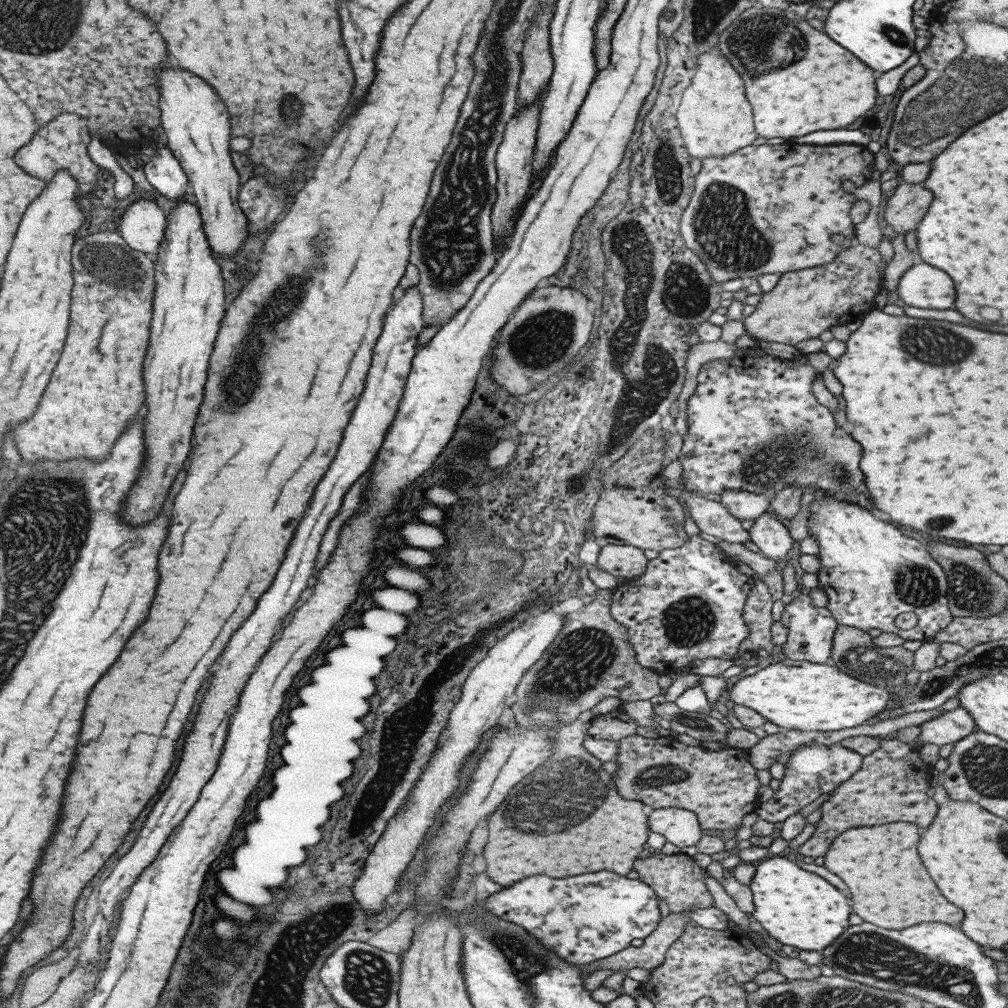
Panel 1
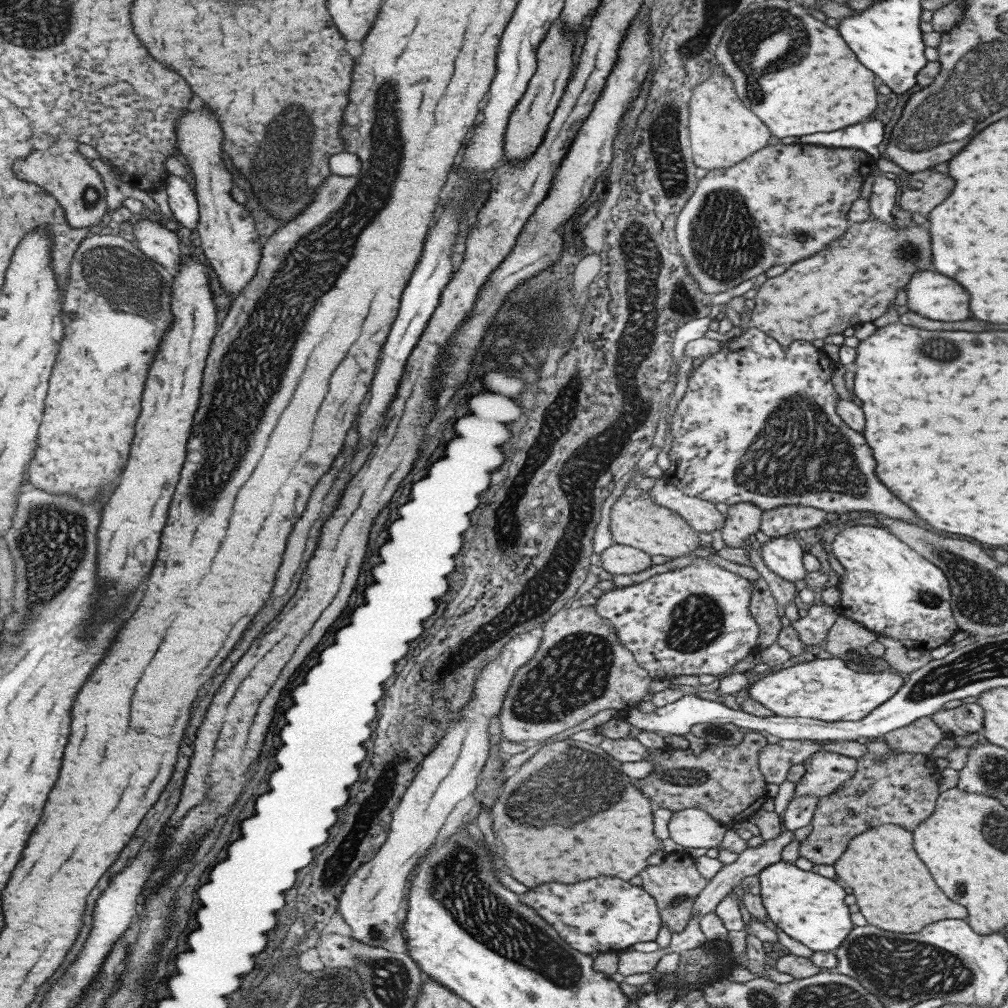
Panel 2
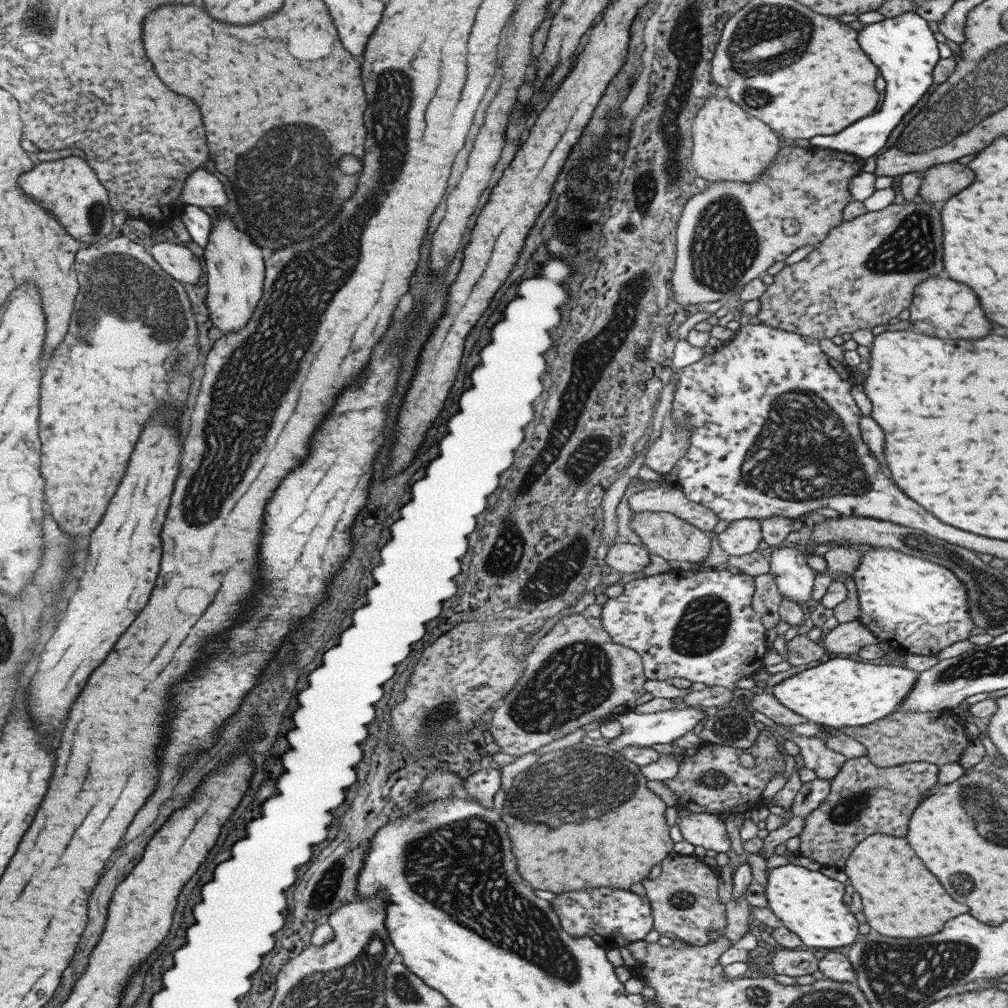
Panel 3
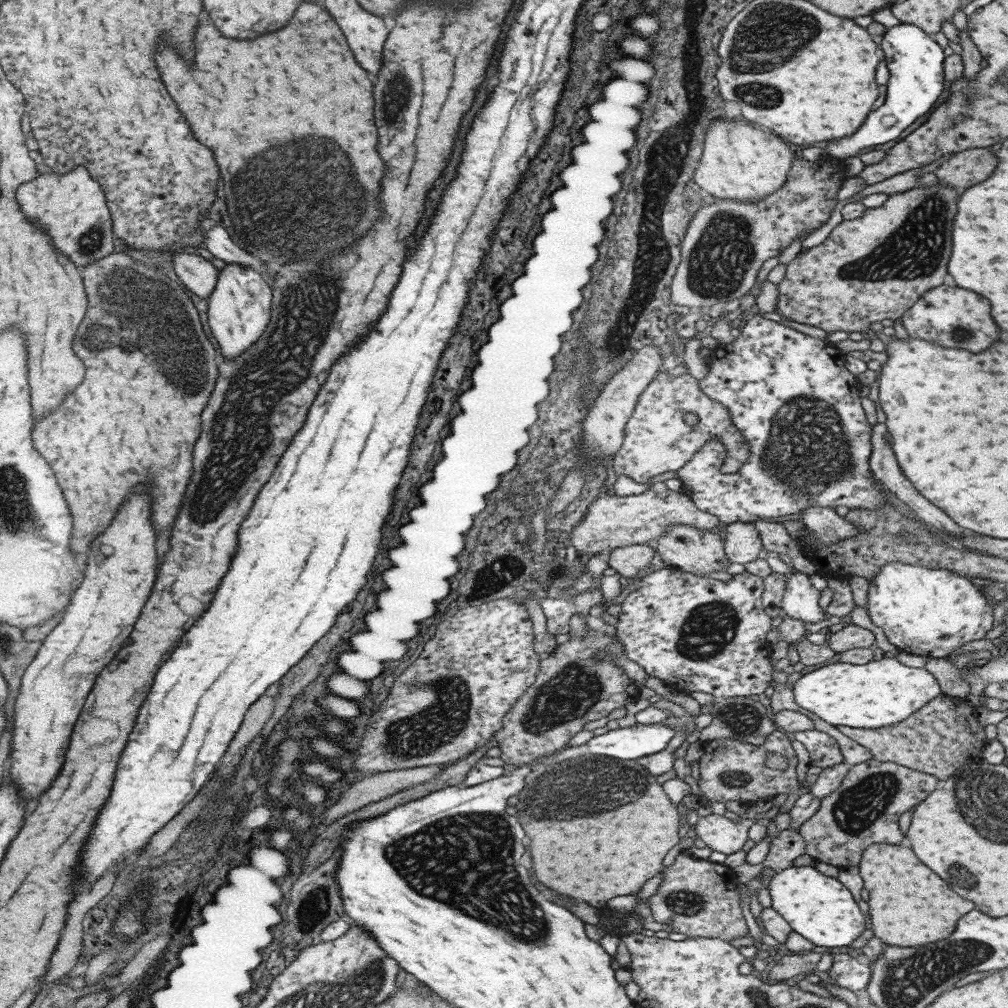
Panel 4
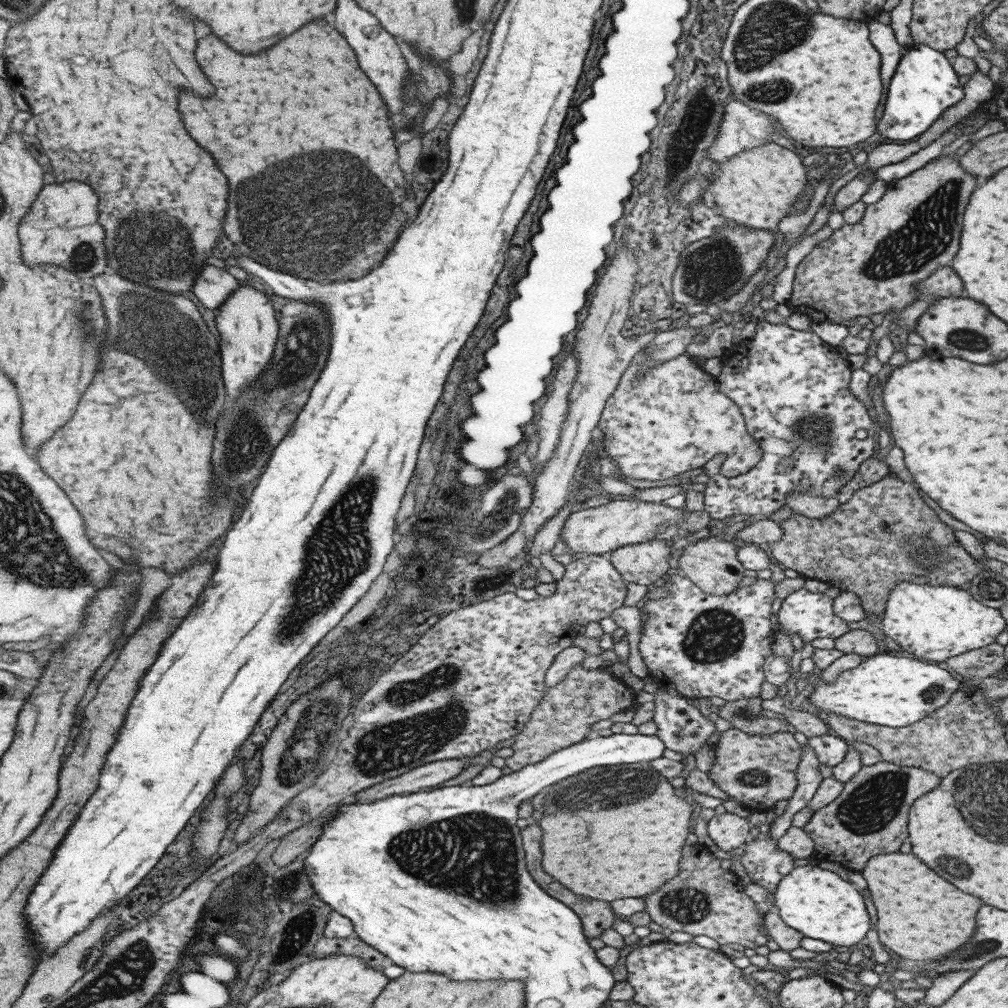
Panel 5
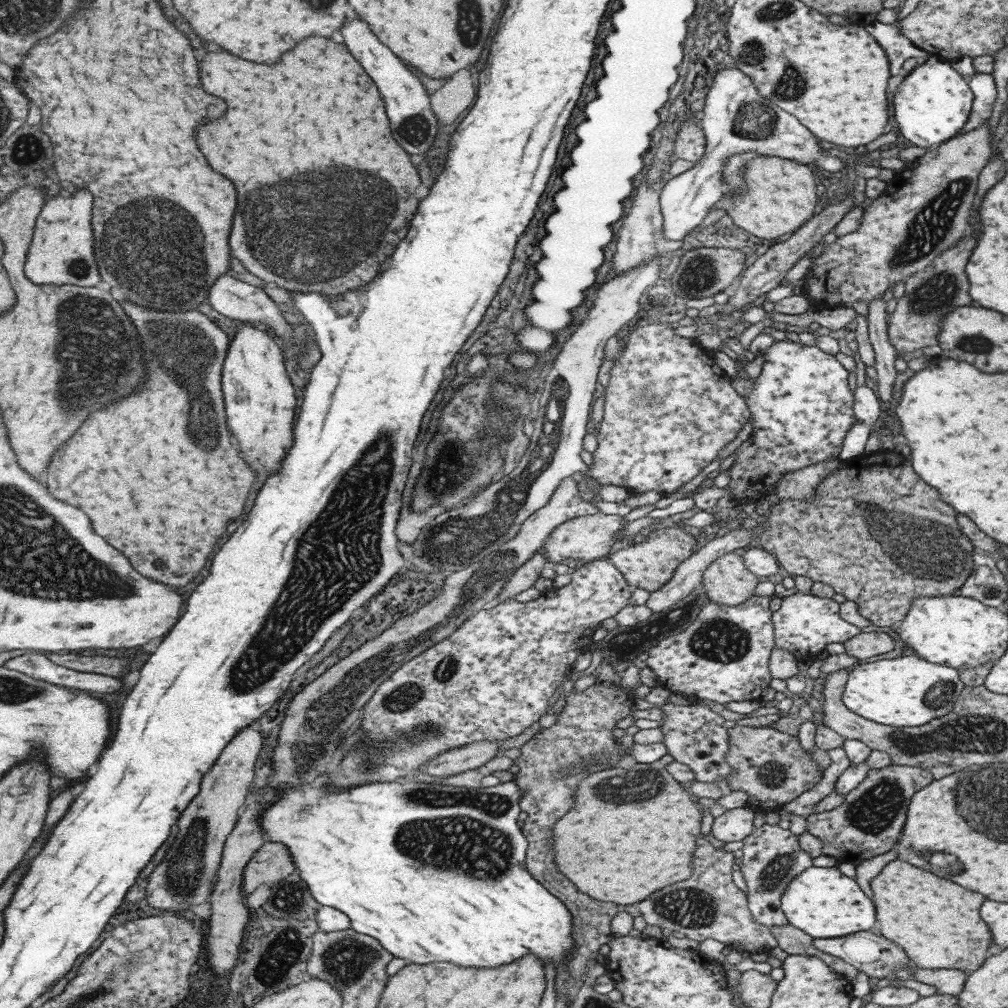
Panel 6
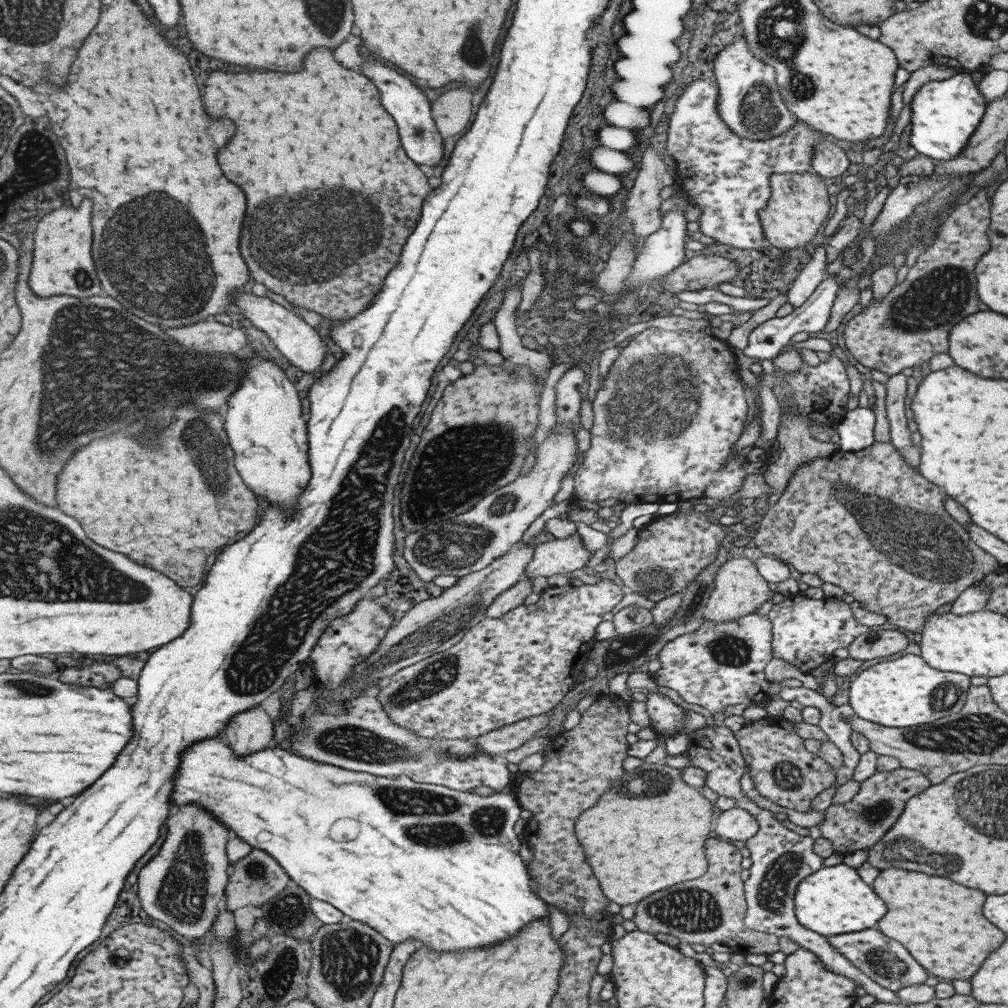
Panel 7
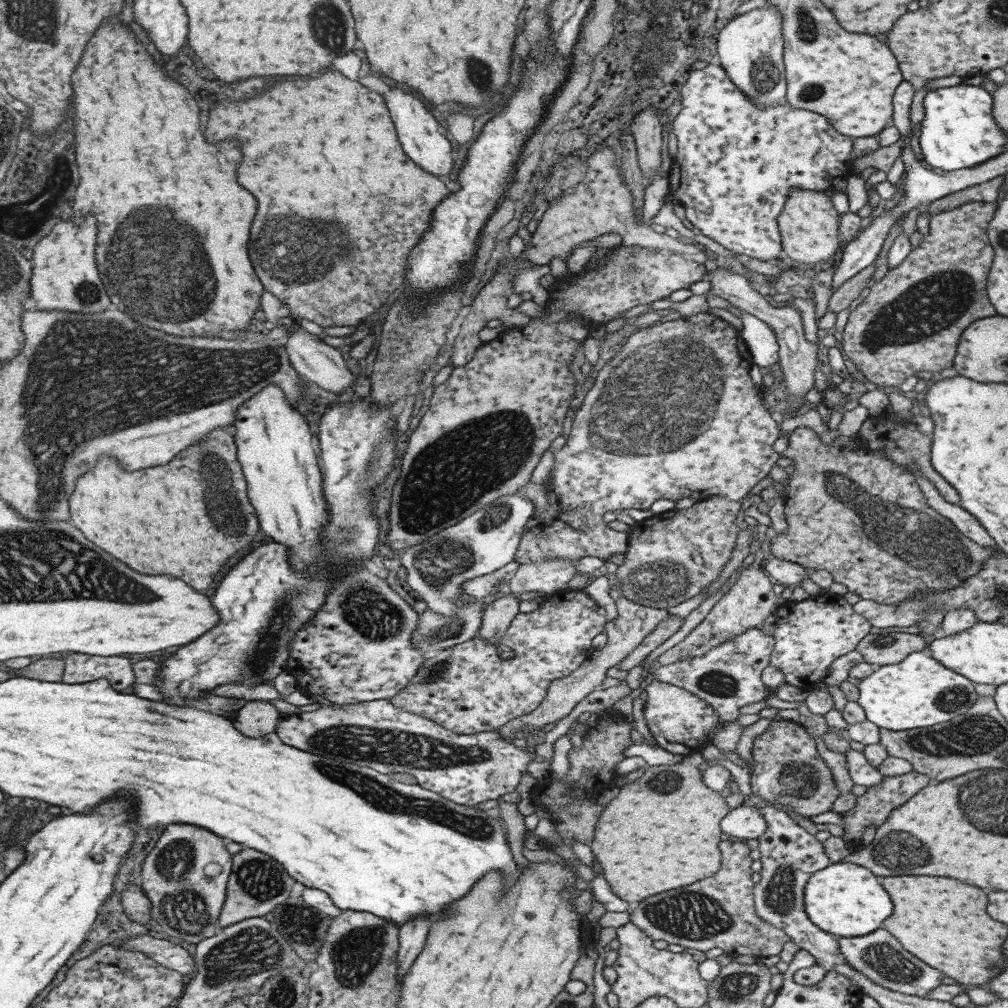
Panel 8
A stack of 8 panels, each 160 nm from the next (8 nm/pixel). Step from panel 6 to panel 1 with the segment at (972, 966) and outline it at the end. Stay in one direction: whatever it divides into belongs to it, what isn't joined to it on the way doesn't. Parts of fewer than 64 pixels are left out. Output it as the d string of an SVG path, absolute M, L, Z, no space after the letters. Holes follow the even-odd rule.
M891 822L844 831L825 849L822 866L843 880L853 902L851 908L863 922L882 929L903 930L921 922L955 925L963 918L963 912L939 894L917 856L917 825Z

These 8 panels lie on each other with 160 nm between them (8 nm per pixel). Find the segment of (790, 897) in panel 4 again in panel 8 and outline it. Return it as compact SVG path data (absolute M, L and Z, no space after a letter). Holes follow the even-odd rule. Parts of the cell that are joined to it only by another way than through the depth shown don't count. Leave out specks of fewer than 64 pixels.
M841 861L812 872L803 888L803 908L807 918L817 928L836 937L858 937L877 930L891 914L889 896L879 886L878 879L858 864Z

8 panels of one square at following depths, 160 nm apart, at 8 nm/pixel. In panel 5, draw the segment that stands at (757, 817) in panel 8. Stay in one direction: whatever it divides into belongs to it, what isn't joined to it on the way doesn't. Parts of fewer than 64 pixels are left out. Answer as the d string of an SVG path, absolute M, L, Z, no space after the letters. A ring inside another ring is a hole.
M727 812L714 815L706 823L707 836L721 851L730 854L748 840L750 827L745 817Z

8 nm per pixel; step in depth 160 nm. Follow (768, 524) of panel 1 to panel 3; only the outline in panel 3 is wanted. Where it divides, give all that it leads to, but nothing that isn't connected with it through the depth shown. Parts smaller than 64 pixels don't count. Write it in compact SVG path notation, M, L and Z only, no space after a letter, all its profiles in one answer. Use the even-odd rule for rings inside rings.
M779 546L769 549L766 552L766 556L769 561L768 574L774 578L779 595L785 598L785 600L791 600L793 604L797 605L811 602L814 574L806 564L806 556L802 549Z

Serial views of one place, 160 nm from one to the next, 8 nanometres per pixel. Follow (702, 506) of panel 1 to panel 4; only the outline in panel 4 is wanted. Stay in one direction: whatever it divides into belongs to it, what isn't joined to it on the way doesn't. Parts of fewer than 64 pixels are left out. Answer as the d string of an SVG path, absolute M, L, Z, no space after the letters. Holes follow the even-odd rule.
M654 483L641 494L603 495L594 499L580 523L572 528L570 541L577 550L592 556L599 554L600 550L641 545L650 538L662 535L669 525L680 524L705 531L716 526L718 521L716 516L697 510L687 494L667 489L663 483Z

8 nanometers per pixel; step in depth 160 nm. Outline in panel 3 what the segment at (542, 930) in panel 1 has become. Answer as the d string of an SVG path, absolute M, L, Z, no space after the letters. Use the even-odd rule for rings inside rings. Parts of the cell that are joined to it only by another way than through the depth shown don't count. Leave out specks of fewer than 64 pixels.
M595 888L587 892L559 892L553 900L549 900L549 904L557 915L560 927L569 936L586 936L605 949L627 946L631 942L641 940L647 932L654 929L650 902L646 897L629 890Z

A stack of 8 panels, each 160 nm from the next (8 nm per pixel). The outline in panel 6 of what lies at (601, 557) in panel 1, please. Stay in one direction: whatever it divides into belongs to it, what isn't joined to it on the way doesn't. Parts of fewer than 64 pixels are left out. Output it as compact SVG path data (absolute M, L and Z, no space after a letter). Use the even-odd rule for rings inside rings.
M679 524L675 527L664 527L651 531L643 541L613 552L608 560L627 585L651 593L664 586L673 576L675 568L691 556L691 548L695 546L696 539L696 536L685 533Z

